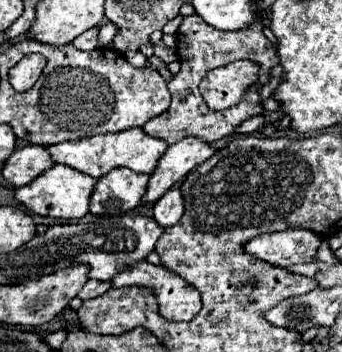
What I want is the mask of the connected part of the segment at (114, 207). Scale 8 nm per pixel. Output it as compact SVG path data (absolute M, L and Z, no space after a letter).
M113 169L97 179L89 211L95 215L123 215L137 205L147 191L149 175L131 169Z

